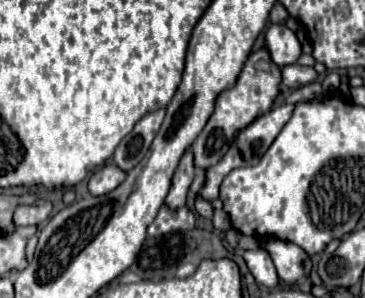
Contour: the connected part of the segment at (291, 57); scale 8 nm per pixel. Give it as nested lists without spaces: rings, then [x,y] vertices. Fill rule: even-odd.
[[[271,25],[265,33],[265,49],[271,53],[271,61],[279,67],[291,65],[301,55],[301,45],[295,33],[287,25]]]

